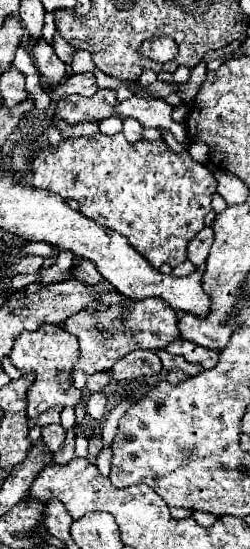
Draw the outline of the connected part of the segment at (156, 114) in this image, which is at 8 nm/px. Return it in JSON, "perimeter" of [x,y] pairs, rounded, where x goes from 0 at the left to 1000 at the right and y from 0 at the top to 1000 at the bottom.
{"perimeter":[[[524,177],[500,184],[468,188],[468,209],[484,217],[532,213],[548,217],[572,231],[660,231],[676,235],[700,253],[732,264],[756,264],[764,253],[748,246],[748,235],[684,217],[684,191],[668,191],[652,180],[564,180],[564,177]]]}

